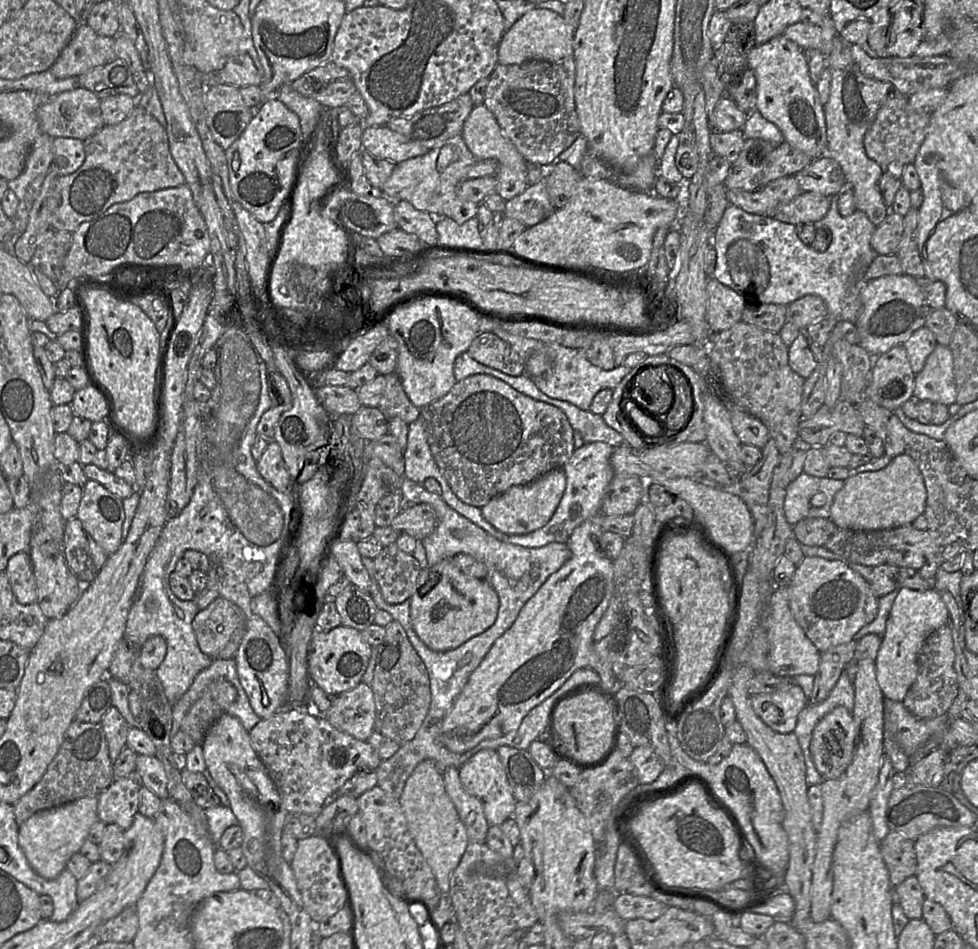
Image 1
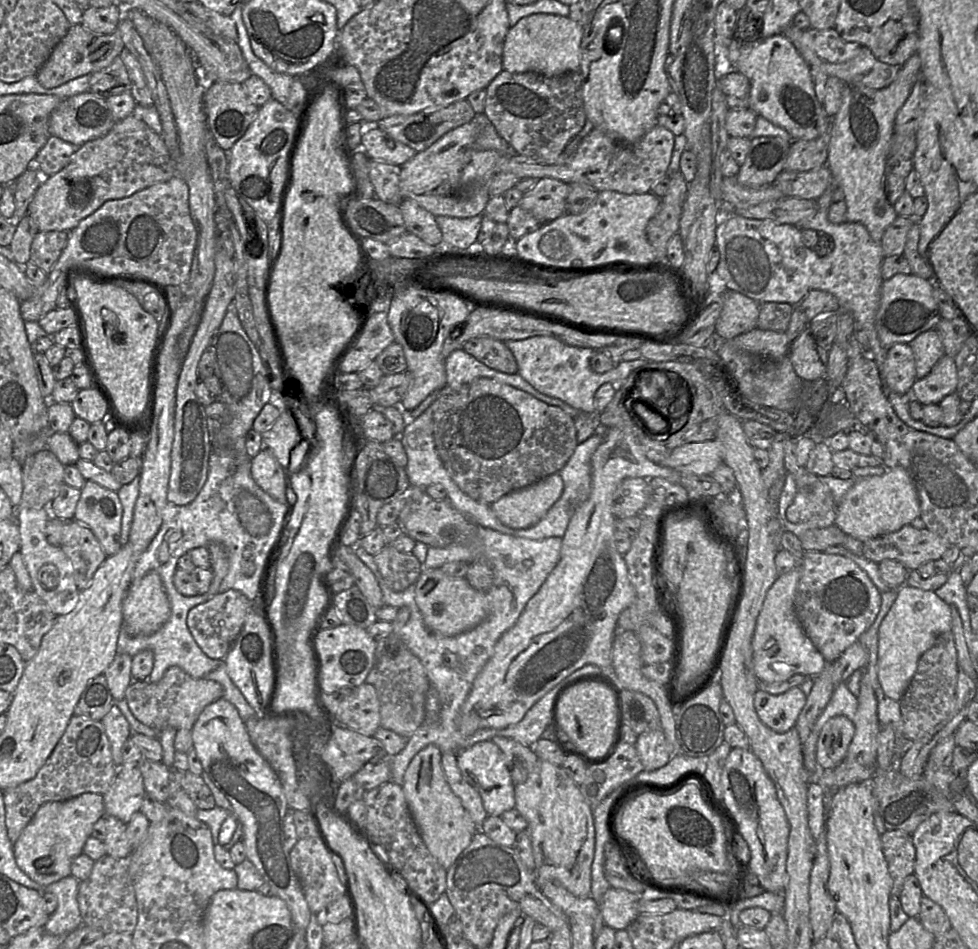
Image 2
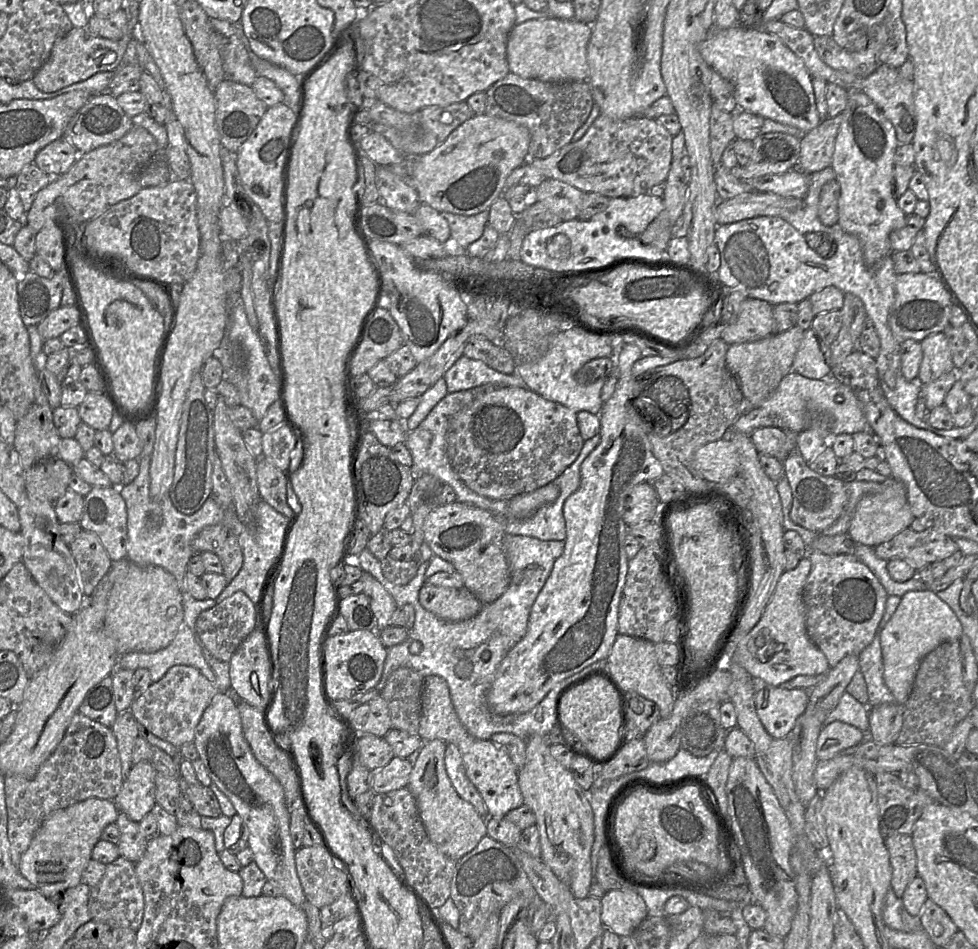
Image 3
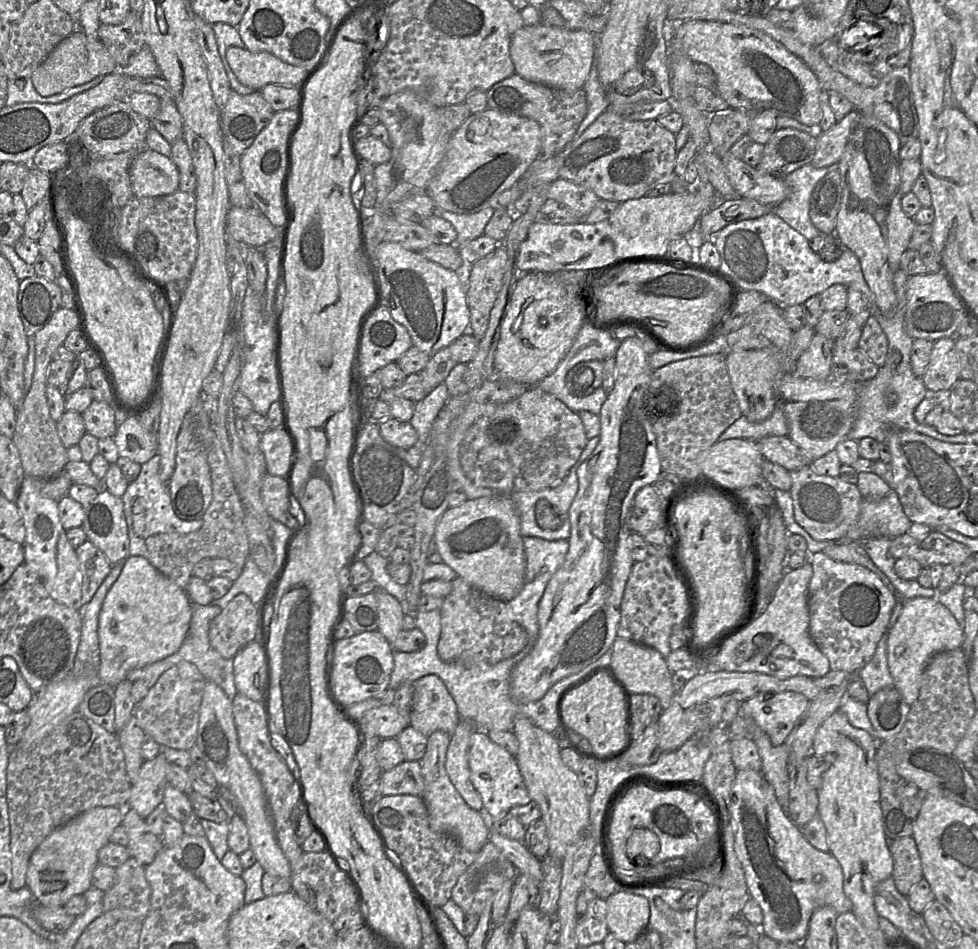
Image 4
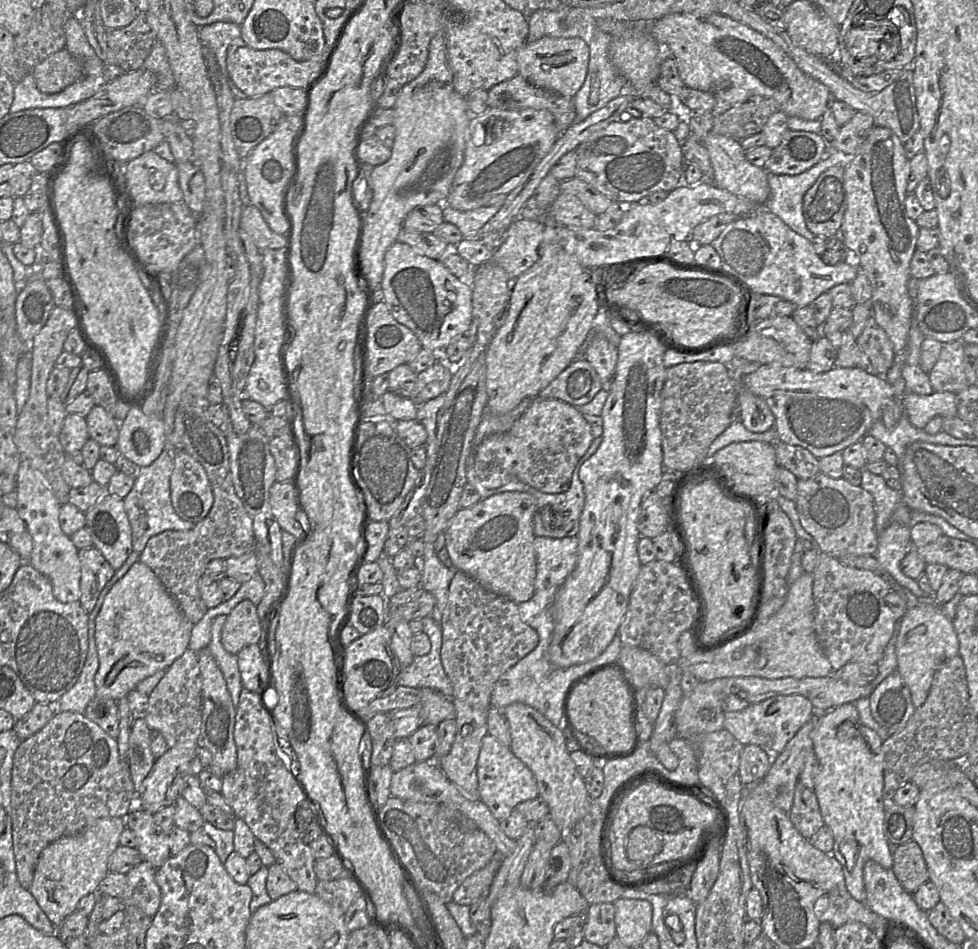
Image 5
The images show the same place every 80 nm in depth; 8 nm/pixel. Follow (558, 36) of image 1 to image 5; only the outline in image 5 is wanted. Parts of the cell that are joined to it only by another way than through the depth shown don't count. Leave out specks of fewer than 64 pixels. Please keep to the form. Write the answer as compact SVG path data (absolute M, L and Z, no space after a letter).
M544 36L536 41L527 41L517 53L517 63L518 74L530 84L561 96L573 97L582 86L587 74L589 47L587 43L579 37L563 38Z

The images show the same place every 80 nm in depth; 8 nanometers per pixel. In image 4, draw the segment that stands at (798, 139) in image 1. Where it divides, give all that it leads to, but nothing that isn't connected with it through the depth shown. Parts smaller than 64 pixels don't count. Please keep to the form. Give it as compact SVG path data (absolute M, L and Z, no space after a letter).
M665 20L664 39L668 54L686 55L697 63L710 66L716 76L717 92L736 109L747 111L771 110L777 117L788 117L807 126L817 126L821 120L820 93L822 86L811 69L780 42L764 32L746 25L714 20Z

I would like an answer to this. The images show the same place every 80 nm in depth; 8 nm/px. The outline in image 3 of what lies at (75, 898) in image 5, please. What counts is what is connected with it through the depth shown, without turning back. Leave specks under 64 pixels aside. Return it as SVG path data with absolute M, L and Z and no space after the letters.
M88 798L52 812L22 855L20 873L46 898L77 886L81 883L82 872L92 859L93 847L101 840L103 829L115 823L119 813L112 800L99 798Z

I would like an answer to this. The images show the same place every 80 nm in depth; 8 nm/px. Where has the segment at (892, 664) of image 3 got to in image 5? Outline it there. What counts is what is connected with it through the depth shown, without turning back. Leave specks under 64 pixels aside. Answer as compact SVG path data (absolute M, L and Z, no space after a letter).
M920 603L909 607L899 622L895 645L896 671L907 684L912 703L920 707L926 700L935 672L947 660L959 655L959 641L953 622L936 603Z

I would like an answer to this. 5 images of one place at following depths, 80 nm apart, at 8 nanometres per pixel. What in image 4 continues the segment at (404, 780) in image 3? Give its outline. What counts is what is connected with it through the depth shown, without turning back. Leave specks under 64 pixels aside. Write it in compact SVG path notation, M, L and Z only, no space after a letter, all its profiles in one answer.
M405 760L393 769L383 771L379 783L383 796L409 794L421 797L425 788L419 761Z

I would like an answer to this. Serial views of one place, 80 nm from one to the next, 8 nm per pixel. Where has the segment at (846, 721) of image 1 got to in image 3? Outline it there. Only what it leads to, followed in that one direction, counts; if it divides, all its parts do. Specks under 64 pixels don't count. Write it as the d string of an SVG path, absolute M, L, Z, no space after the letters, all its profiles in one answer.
M841 721L822 727L816 742L817 760L829 760L840 752L855 747L867 738L866 733Z

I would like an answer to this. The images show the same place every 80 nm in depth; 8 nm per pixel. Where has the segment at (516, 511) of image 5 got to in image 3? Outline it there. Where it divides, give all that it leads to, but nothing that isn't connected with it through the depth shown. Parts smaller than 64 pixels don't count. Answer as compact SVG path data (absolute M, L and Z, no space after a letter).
M454 502L440 505L424 523L424 541L434 555L450 562L463 580L464 587L483 604L498 599L508 588L510 570L503 551L506 535L503 523L490 512L474 505Z

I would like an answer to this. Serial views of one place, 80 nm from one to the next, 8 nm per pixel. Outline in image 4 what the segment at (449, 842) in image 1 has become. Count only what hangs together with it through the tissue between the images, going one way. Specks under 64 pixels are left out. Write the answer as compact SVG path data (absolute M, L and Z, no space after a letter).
M435 731L428 737L426 752L419 761L425 788L422 799L427 807L429 825L438 833L448 834L455 838L462 848L478 853L489 841L489 829L484 820L483 811L469 807L453 786L445 770L445 760L451 736L444 731Z

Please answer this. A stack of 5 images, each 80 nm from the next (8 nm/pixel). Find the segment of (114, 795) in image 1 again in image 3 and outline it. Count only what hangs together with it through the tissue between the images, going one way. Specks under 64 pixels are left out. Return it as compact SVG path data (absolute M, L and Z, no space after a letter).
M150 761L133 765L123 780L120 792L113 799L119 812L125 813L132 821L137 823L151 812L156 804L156 774L157 771Z

